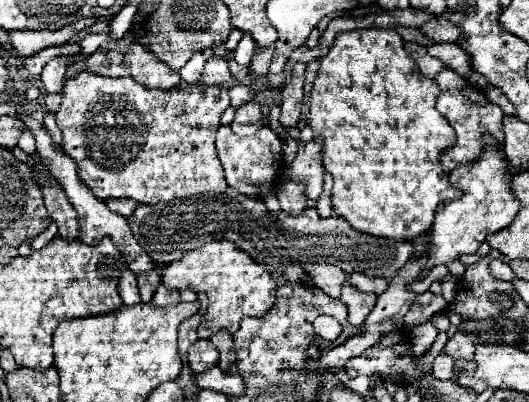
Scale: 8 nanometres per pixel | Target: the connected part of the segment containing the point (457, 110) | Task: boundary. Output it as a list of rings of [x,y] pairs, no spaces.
[[[443,69],[435,75],[435,81],[439,83],[441,87],[441,95],[437,99],[437,111],[447,117],[447,121],[451,123],[451,127],[457,131],[457,143],[455,147],[447,149],[441,157],[441,165],[447,173],[451,173],[457,165],[467,165],[467,163],[473,163],[485,149],[485,133],[489,133],[497,145],[503,145],[503,117],[504,113],[497,107],[493,105],[485,97],[483,91],[479,91],[477,87],[471,87],[463,77],[459,77],[455,71],[451,69]]]

